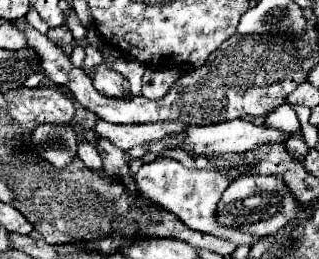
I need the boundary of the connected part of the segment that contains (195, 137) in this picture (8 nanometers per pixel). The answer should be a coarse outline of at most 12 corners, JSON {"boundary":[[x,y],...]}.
{"boundary":[[247,120],[189,126],[185,142],[149,144],[175,144],[187,154],[247,152],[285,142],[287,132]]}

